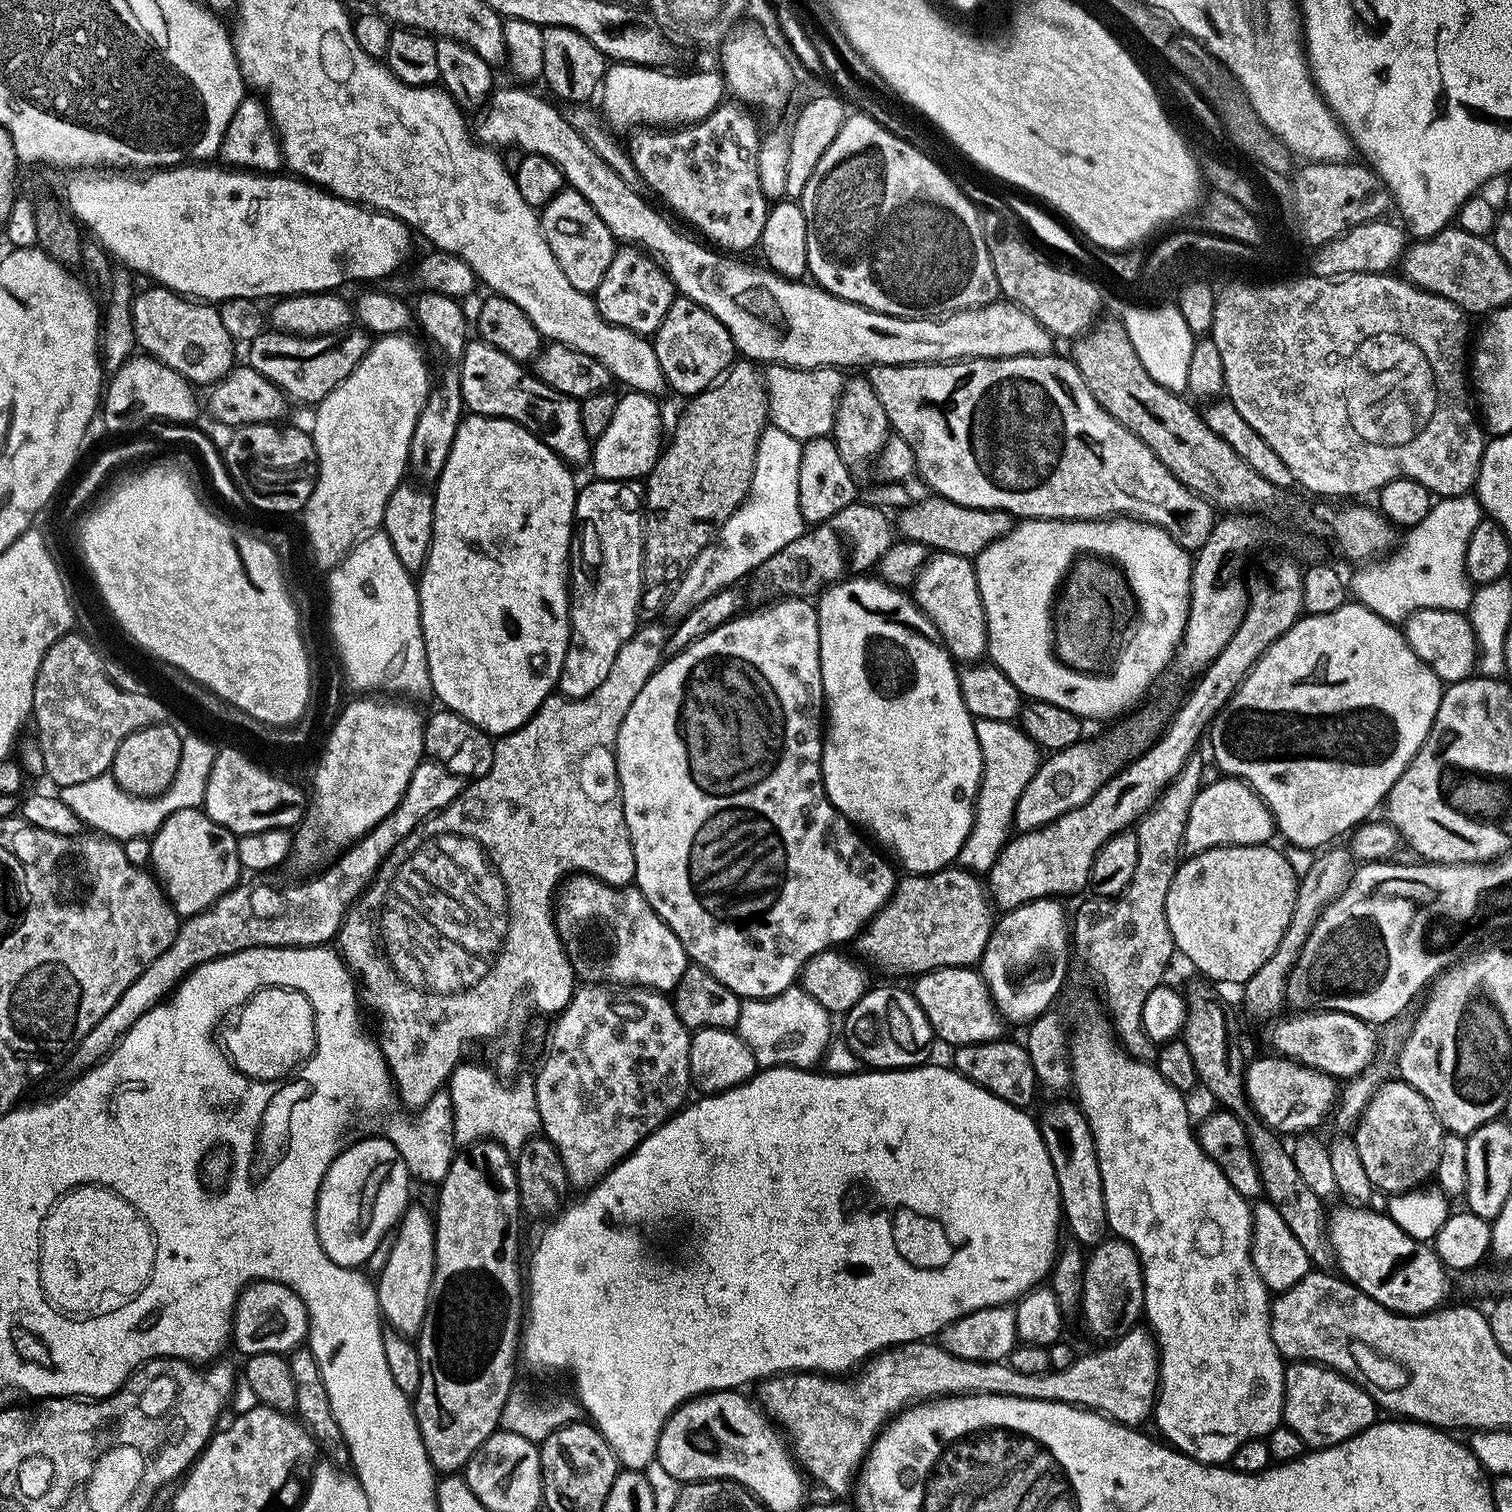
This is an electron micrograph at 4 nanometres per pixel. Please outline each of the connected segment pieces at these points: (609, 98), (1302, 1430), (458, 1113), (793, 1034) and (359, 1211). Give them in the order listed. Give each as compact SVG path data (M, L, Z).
M612 62L604 69L602 115L608 127L624 134L641 126L659 126L668 130L673 126L696 124L725 103L726 85L723 75L716 72L692 72L689 76L675 76L659 67L648 68L644 64Z
M1292 1362L1285 1367L1282 1420L1288 1428L1294 1430L1294 1434L1298 1434L1298 1438L1302 1438L1302 1442L1309 1449L1329 1448L1354 1438L1360 1432L1366 1431L1371 1424L1377 1423L1376 1415L1378 1415L1378 1409L1374 1398L1370 1398L1370 1394L1366 1394L1362 1386L1358 1386L1342 1373L1315 1362Z
M461 1062L448 1077L446 1091L451 1098L452 1106L452 1134L453 1141L460 1146L467 1146L482 1139L497 1140L508 1152L520 1152L526 1141L539 1133L540 1115L538 1114L536 1080L533 1075L521 1075L516 1081L515 1088L506 1086L493 1069L486 1069L476 1064Z
M793 986L765 1000L745 999L735 1031L748 1043L761 1069L783 1066L812 1070L825 1059L828 1045L834 1040L832 1021L833 1017L815 998L800 986Z
M360 1140L348 1149L341 1151L326 1170L322 1186L316 1199L316 1229L322 1242L322 1250L336 1264L343 1268L364 1266L376 1252L376 1247L384 1240L384 1235L391 1233L399 1225L403 1215L410 1207L408 1201L408 1183L410 1177L406 1162L400 1159L398 1150L388 1140Z

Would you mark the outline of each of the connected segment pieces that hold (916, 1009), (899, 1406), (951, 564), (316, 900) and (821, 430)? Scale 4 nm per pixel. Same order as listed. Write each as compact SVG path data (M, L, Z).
M869 987L842 1021L849 1047L857 1055L859 1063L872 1070L895 1070L923 1065L929 1059L928 1051L934 1045L930 1022L907 987Z
M1140 1326L1105 1343L1105 1348L1097 1352L1077 1355L1070 1366L1042 1373L1023 1373L1008 1362L966 1361L939 1343L932 1343L936 1342L915 1340L886 1348L877 1352L851 1378L833 1378L819 1372L781 1372L769 1376L759 1381L758 1403L767 1412L768 1419L786 1433L799 1467L836 1498L847 1497L847 1492L849 1495L853 1489L854 1479L880 1429L897 1412L917 1402L941 1396L998 1394L1075 1404L1077 1408L1099 1412L1109 1420L1129 1426L1143 1425L1140 1423L1147 1416L1149 1419L1156 1407L1160 1353L1151 1331Z
M936 552L929 558L914 583L916 605L928 615L940 639L952 653L953 661L980 662L988 651L988 623L978 590L975 563L967 556Z
M425 758L414 770L414 774L410 778L410 786L406 786L406 794L402 794L402 802L398 802L394 811L382 822L378 822L378 826L370 829L366 835L360 837L347 850L341 851L339 853L341 856L321 876L316 876L313 880L306 881L305 884L288 884L285 888L279 888L276 884L256 884L253 888L247 888L247 883L241 882L235 888L231 888L222 898L213 902L211 908L187 917L177 930L170 950L158 954L158 958L154 958L149 964L144 965L138 978L134 978L134 982L130 982L130 986L124 991L120 1001L112 1007L110 1014L106 1014L106 1018L102 1018L102 1022L98 1022L94 1026L94 1030L90 1030L90 1034L86 1034L86 1038L82 1038L82 1042L77 1048L72 1049L66 1060L67 1067L83 1070L100 1063L112 1051L112 1047L119 1042L121 1036L130 1030L130 1026L134 1026L134 1022L138 1022L138 1018L142 1018L142 1014L146 1014L151 1008L161 1003L179 985L180 981L199 964L205 964L218 959L219 956L229 956L242 950L314 948L335 941L344 921L344 915L355 904L360 893L372 883L372 877L376 875L384 859L394 851L401 840L421 827L429 816L435 816L450 802L454 802L454 798L458 798L458 794L462 794L465 787L465 777L456 776L445 764L431 758Z
M769 365L764 372L768 391L769 423L801 442L828 436L835 422L838 399L842 397L845 377L837 368L792 368Z

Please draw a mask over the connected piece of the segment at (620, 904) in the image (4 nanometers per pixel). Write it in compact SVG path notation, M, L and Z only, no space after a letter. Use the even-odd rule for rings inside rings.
M573 874L563 881L554 900L556 932L564 943L568 959L576 969L577 977L584 982L601 984L630 984L650 988L665 994L678 986L682 974L690 963L682 942L666 926L666 922L650 906L650 902L635 886L615 888L593 876Z

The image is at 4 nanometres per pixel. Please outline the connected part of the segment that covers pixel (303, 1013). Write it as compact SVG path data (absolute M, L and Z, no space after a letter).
M296 984L260 988L237 1015L222 1044L231 1065L248 1079L267 1080L271 1088L276 1088L276 1084L288 1084L292 1076L300 1076L316 1060L316 1052L320 1052L320 1016L316 1016L316 1004L304 988L296 988Z

